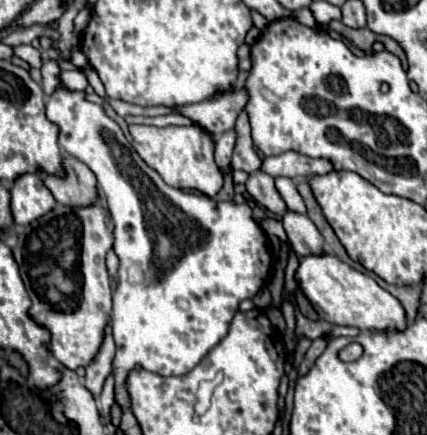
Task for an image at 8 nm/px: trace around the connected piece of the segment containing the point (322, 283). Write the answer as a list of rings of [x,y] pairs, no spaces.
[[[306,255],[300,257],[294,279],[316,309],[316,313],[332,325],[348,325],[358,329],[404,329],[404,309],[400,301],[382,289],[372,277],[352,269],[336,255]]]

